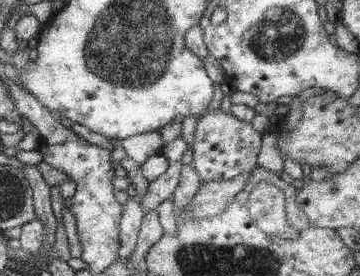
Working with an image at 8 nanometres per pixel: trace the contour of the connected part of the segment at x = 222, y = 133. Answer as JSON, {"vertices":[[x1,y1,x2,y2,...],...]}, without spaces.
{"vertices":[[221,108,211,110,197,122,191,165,205,182,230,180,241,173,251,172,258,165,262,134,255,130,251,123,241,122]]}

